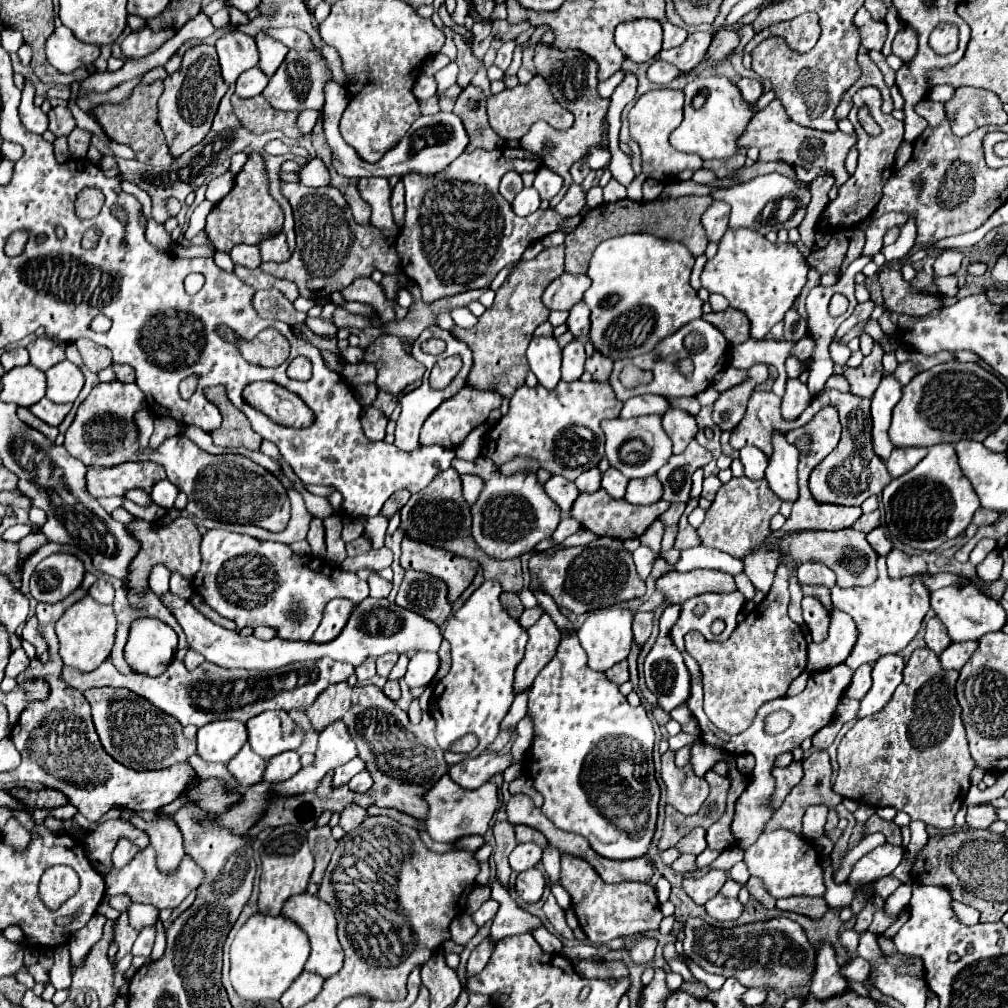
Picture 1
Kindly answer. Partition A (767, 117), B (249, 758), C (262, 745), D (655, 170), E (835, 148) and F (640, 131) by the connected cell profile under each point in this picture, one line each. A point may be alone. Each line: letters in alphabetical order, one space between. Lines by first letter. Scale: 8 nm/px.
A E
B
C
D F

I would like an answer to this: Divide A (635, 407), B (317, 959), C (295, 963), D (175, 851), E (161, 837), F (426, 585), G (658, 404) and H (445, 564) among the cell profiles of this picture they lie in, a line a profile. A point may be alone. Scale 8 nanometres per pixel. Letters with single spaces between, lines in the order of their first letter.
A G
B
C
D E
F
H

